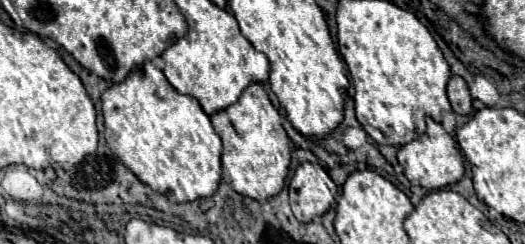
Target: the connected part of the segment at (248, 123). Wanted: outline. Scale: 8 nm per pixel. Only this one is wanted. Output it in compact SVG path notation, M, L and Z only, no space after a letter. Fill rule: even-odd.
M250 84L236 104L212 114L210 120L224 144L224 182L238 194L250 196L258 202L266 202L268 198L276 196L284 188L290 168L290 138L282 128L280 112L272 106L262 84Z

